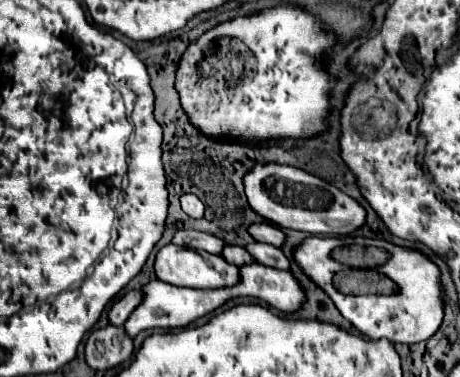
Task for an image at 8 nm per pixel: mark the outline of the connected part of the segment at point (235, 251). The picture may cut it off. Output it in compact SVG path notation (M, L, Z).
M225 246L221 254L223 254L223 258L225 258L229 264L235 264L235 266L255 262L255 260L247 254L247 250L245 250L243 246Z

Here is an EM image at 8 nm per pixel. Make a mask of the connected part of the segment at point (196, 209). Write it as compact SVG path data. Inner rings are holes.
M183 194L181 208L191 218L203 218L203 202L195 194Z

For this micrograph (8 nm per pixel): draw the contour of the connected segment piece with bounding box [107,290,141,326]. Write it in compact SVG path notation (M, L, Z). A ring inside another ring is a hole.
M129 290L121 300L117 300L111 310L107 312L107 318L109 318L109 324L113 326L123 326L125 320L129 318L129 314L139 306L141 302L141 292L139 290Z

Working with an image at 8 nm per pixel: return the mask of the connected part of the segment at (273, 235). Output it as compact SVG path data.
M269 222L251 224L249 232L251 232L251 236L255 238L255 242L265 242L265 244L271 244L271 246L277 246L277 248L279 248L279 246L283 244L283 240L285 240L283 232L281 232L279 228L275 228L273 224L269 224Z

